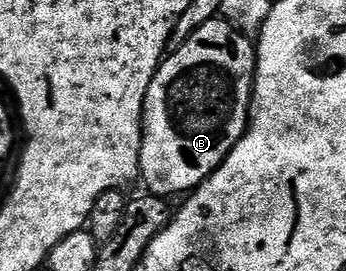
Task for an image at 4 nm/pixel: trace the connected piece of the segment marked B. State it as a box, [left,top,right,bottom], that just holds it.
[140,19,258,198]

